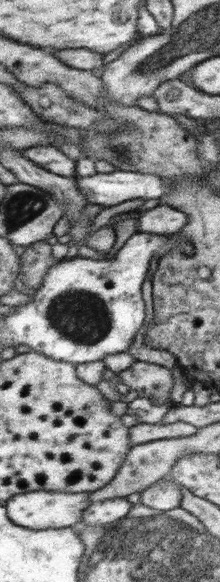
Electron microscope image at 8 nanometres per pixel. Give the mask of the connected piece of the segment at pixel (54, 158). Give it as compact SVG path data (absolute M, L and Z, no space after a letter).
M33 146L25 149L24 155L39 166L45 167L49 172L62 177L77 176L76 159L71 158L57 147Z

